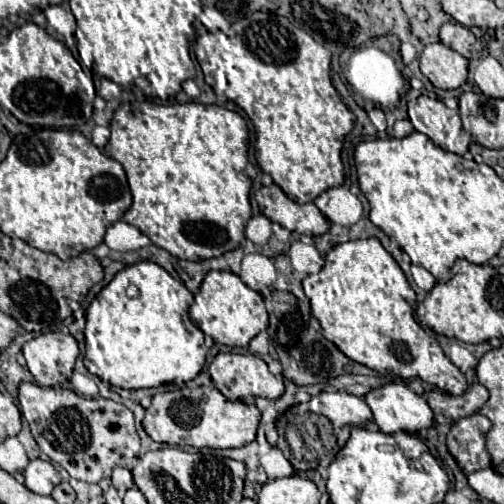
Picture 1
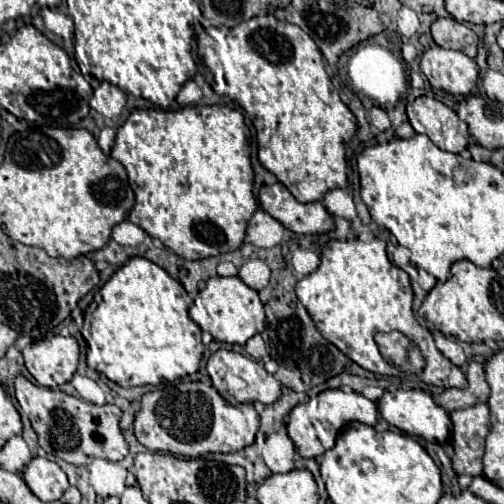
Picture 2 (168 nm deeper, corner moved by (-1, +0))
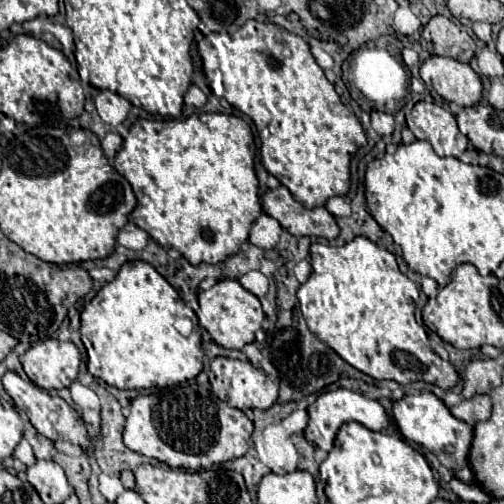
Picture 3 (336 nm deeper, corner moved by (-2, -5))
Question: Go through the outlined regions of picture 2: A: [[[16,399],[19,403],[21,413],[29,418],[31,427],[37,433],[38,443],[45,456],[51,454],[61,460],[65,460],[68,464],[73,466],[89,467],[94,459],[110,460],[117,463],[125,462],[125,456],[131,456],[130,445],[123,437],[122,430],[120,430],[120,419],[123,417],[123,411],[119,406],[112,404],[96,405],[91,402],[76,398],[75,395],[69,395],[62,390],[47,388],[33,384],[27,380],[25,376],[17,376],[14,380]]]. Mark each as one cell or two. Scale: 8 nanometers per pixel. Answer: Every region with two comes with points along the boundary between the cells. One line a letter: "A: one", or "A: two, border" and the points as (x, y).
A: one

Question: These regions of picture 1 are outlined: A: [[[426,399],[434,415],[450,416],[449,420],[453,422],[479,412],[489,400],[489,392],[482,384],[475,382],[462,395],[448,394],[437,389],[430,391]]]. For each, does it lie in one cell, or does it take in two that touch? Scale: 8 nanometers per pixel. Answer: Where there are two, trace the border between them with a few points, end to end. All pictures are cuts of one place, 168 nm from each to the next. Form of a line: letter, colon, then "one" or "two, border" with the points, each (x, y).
A: one

